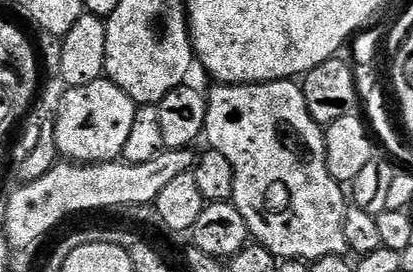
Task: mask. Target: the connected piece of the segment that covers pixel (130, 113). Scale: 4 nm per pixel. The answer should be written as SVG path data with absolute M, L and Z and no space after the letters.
M106 76L68 88L55 114L58 153L76 164L116 161L122 155L125 139L133 128L136 109L137 103Z

